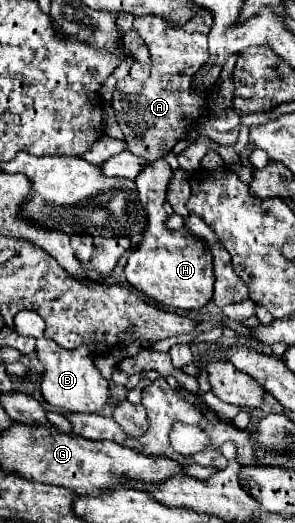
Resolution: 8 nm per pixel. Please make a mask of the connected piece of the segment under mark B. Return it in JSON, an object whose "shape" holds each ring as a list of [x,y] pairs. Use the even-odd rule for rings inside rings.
{"shape":[[[39,338],[37,354],[45,368],[41,394],[49,406],[53,406],[57,412],[99,412],[105,408],[107,400],[111,398],[109,382],[93,366],[93,356],[89,354],[87,348],[63,350],[57,344],[53,344],[53,340]]]}

